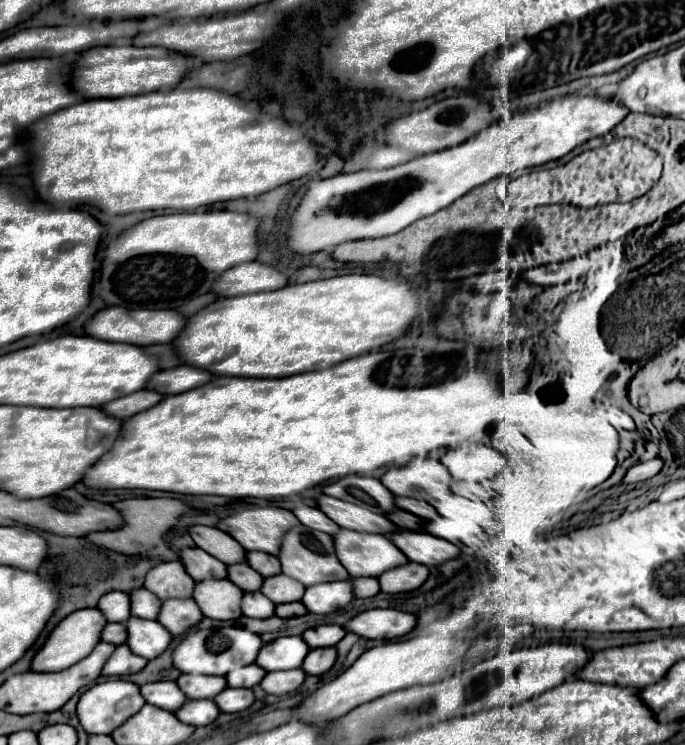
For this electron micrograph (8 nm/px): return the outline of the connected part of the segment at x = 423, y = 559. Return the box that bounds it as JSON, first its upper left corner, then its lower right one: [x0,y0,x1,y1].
[391,529,459,567]

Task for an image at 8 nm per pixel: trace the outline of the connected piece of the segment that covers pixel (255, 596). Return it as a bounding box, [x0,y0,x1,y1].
[241,591,275,619]

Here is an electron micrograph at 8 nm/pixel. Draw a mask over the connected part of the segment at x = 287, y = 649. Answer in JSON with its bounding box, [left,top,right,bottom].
[255,637,309,671]

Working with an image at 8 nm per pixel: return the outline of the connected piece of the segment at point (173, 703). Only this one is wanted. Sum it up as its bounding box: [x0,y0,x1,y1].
[141,681,187,711]

